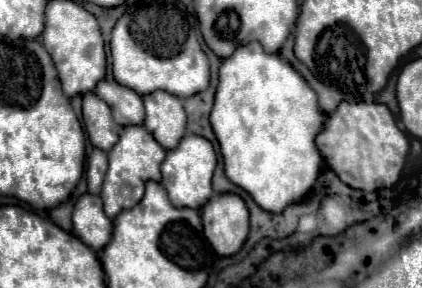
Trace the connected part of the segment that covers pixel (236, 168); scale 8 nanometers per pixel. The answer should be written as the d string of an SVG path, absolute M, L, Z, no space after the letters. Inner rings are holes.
M258 42L244 44L234 52L234 56L222 60L210 124L220 144L226 178L250 192L262 210L282 212L288 204L298 202L316 182L322 168L322 156L314 138L324 124L324 112L318 106L318 96L288 60L278 54L266 54Z

